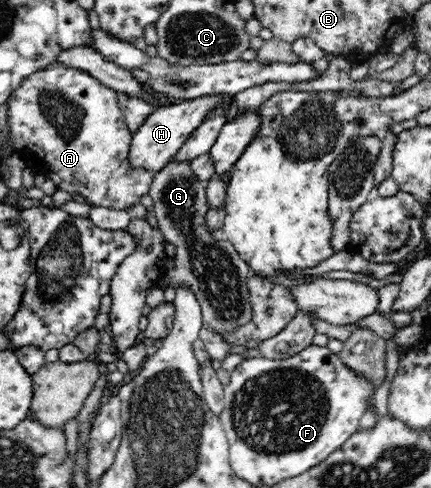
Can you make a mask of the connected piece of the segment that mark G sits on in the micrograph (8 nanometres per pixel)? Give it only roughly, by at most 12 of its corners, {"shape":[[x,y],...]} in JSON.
{"shape":[[169,160],[148,195],[164,275],[189,288],[203,326],[251,322],[250,267],[205,230],[206,184]]}

